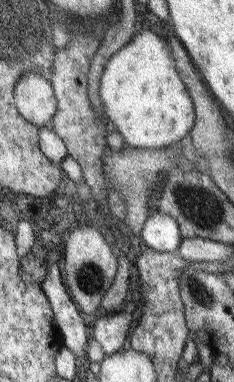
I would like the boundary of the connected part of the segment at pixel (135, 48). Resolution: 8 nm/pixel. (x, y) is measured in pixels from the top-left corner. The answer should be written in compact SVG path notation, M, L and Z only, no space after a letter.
M143 30L108 60L100 80L99 94L104 113L109 118L113 131L119 132L125 145L131 148L161 149L189 138L195 123L195 106L181 80L171 46L165 38L151 30Z

